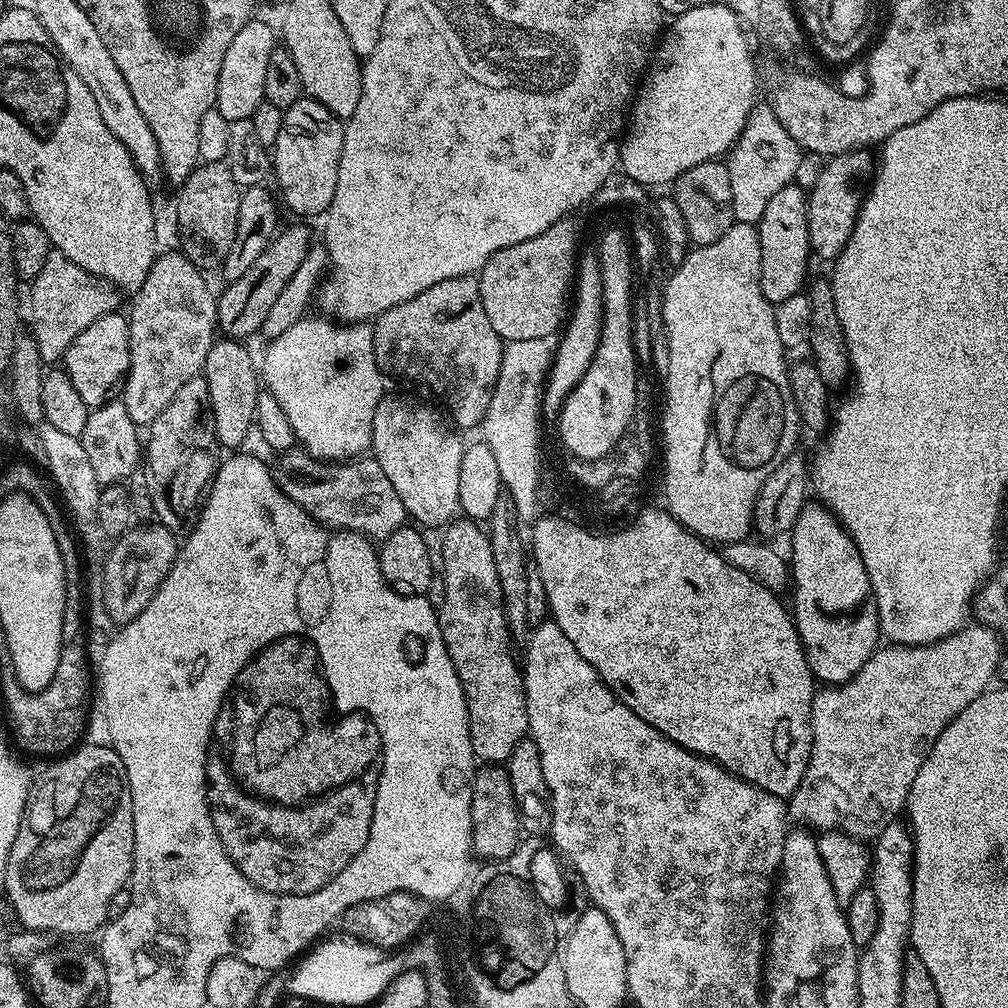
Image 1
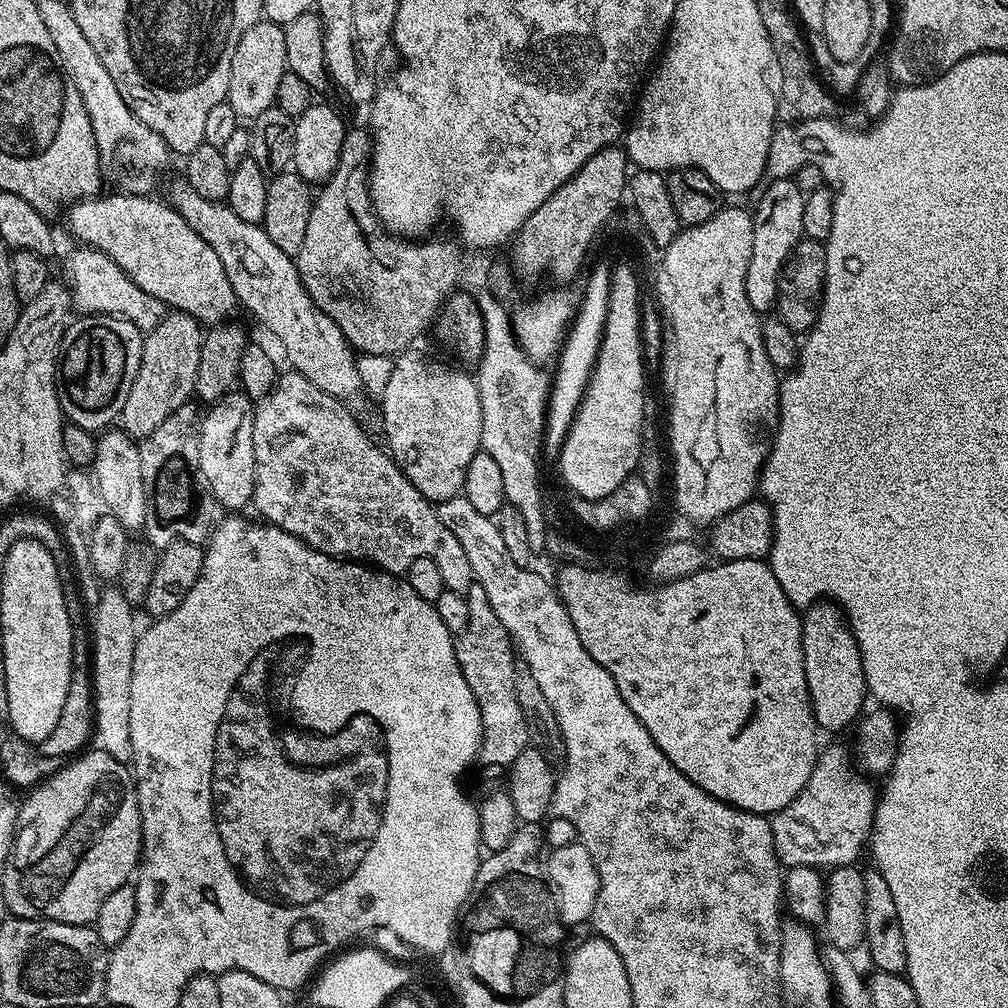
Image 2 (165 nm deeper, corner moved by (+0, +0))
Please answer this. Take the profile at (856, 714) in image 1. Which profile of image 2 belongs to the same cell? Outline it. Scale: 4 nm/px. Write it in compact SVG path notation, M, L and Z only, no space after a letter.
M832 748L829 752L819 753L814 770L800 791L782 810L778 810L771 817L772 842L776 856L781 865L795 866L810 864L813 866L835 866L837 864L856 864L859 861L860 847L869 843L872 835L872 820L876 816L877 789L872 789L864 780L851 776L846 769L840 768L840 752Z

